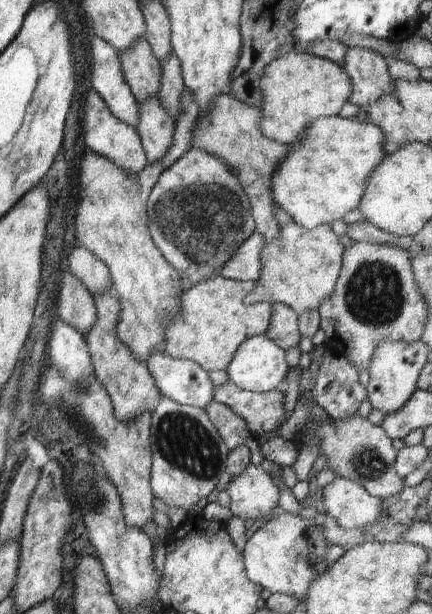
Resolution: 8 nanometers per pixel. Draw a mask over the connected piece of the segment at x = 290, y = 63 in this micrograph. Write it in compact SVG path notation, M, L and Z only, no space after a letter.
M293 50L275 58L263 69L260 89L262 117L259 119L259 130L267 138L291 146L299 142L311 121L339 114L343 104L348 101L352 84L340 64Z

